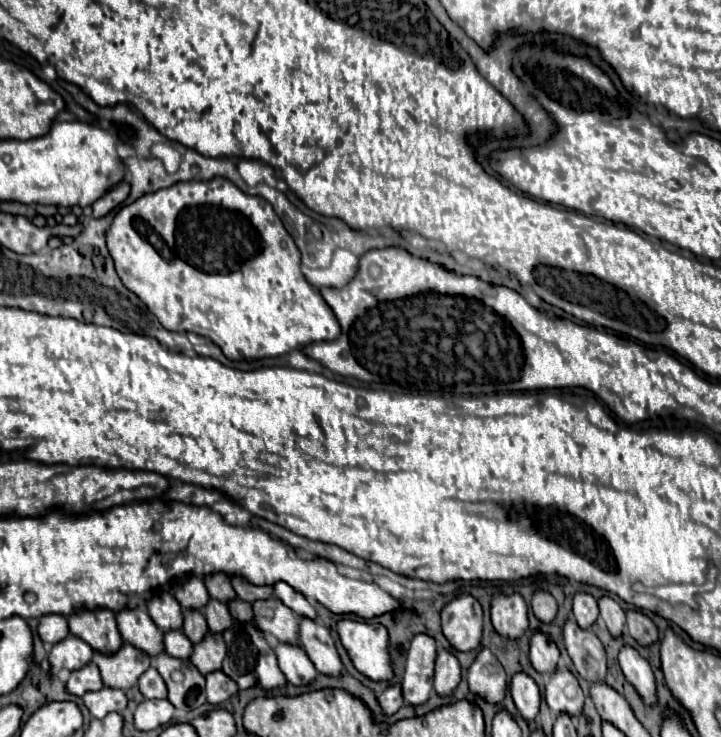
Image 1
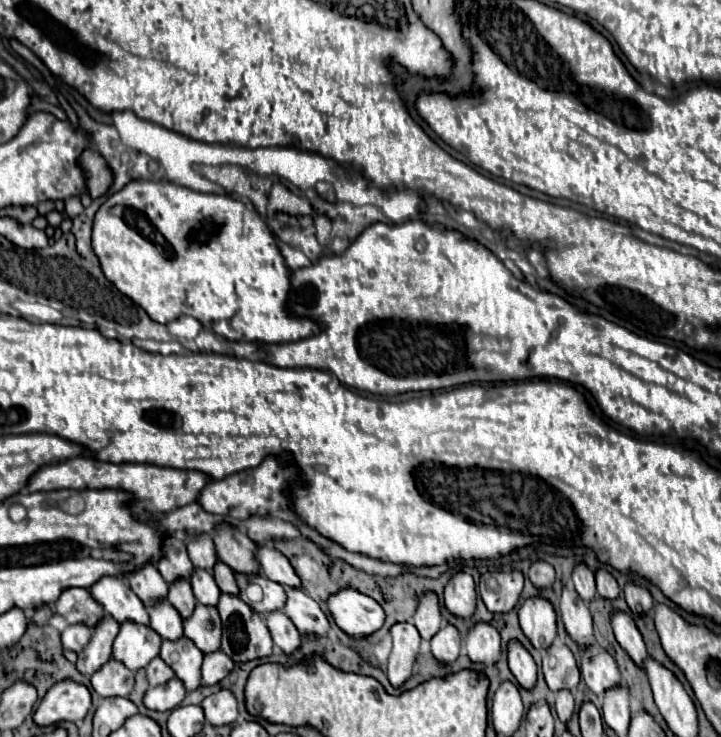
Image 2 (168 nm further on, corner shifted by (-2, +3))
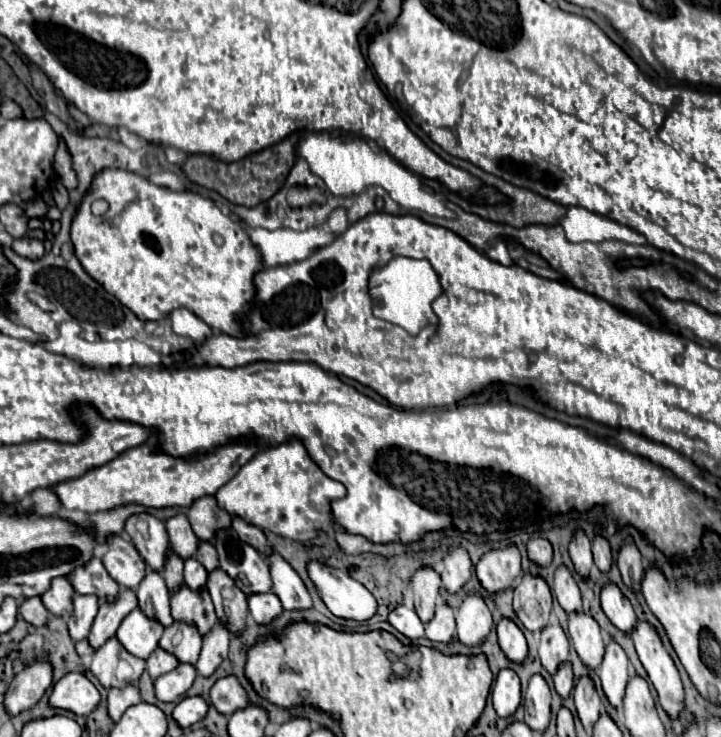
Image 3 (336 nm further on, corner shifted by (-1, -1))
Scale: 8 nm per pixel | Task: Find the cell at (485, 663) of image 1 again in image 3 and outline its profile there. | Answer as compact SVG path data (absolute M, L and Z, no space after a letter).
M467 593L457 609L457 635L465 645L479 645L493 629L491 613L479 593Z

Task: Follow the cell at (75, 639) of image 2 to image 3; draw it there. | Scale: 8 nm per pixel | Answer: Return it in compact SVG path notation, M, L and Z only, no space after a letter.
M75 595L73 611L69 615L69 633L73 641L85 639L89 635L89 629L99 609L97 601L99 601L97 595Z

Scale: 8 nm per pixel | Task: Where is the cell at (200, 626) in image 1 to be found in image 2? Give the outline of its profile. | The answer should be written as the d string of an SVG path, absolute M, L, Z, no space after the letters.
M180 579L180 581L174 581L170 585L170 591L168 591L168 601L176 607L176 611L180 613L182 619L188 619L196 607L196 599L194 599L194 593L192 593L192 587L186 579Z

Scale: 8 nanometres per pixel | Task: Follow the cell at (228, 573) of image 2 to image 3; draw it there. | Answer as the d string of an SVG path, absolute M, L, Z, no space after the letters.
M199 541L197 545L197 551L195 551L195 559L207 569L207 571L213 571L219 567L219 559L217 559L217 551L211 543L205 543L205 541Z

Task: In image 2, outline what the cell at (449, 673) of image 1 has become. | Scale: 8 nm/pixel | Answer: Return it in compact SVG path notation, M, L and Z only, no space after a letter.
M444 625L432 639L432 653L436 657L436 661L450 665L452 661L458 659L460 649L462 649L462 641L458 635L458 629L454 625Z

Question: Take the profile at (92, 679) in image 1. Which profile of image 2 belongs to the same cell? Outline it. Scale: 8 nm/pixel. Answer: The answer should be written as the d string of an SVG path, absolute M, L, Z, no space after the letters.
M106 615L92 631L92 639L90 643L84 647L82 653L78 653L78 663L76 669L82 675L94 675L94 671L98 671L98 667L102 667L102 663L110 661L110 653L112 653L112 641L118 635L120 625Z

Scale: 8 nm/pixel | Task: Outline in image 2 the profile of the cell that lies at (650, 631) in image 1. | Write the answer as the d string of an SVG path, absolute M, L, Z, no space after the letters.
M626 585L624 593L626 593L626 603L634 615L646 615L648 611L654 609L654 599L646 589L636 585Z

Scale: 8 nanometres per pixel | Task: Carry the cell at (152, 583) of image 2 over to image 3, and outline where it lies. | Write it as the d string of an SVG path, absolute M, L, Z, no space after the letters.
M111 535L107 539L107 553L103 555L103 565L109 571L109 575L129 589L135 589L141 579L145 577L145 561L133 547L133 543L121 539L119 535Z

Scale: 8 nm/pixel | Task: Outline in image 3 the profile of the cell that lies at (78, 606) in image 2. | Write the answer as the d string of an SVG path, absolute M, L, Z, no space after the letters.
M57 577L49 585L49 591L45 591L45 595L41 595L41 601L47 607L47 611L51 611L53 615L69 615L71 607L73 607L71 595L73 595L73 587L71 587L69 579Z

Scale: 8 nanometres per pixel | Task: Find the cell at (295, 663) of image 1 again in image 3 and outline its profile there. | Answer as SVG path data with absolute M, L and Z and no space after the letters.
M271 591L269 593L261 593L261 595L247 595L247 605L249 605L251 617L259 625L267 625L269 621L273 621L283 611L281 601Z

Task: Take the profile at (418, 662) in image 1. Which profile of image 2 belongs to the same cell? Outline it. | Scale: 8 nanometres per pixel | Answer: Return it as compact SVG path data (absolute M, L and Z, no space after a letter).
M426 593L420 599L418 611L416 611L412 623L416 625L420 637L426 641L430 641L440 631L442 617L440 617L440 609L438 609L438 599L434 593Z

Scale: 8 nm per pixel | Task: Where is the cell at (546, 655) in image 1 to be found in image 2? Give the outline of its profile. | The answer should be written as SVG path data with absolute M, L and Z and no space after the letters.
M526 599L522 603L520 627L536 649L546 649L556 639L556 613L546 599Z

